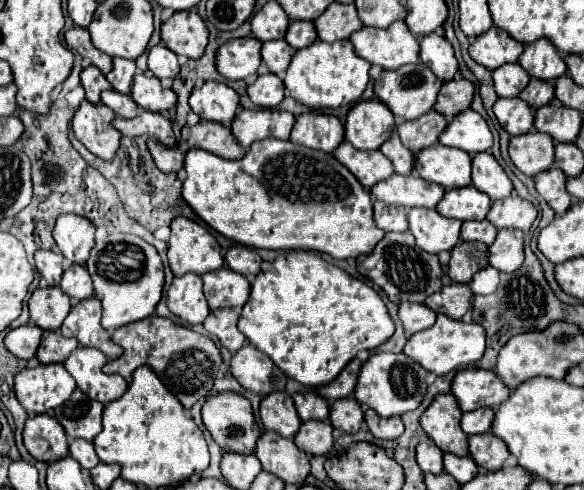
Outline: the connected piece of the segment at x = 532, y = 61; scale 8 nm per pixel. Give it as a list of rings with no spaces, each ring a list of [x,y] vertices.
[[[537,40],[537,44],[527,44],[519,56],[519,64],[539,80],[555,80],[567,72],[565,60],[549,40]]]

